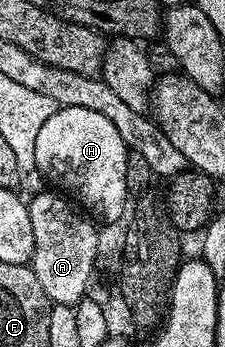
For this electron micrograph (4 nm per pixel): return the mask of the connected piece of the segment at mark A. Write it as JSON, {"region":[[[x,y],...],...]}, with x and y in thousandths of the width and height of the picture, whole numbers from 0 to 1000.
{"region":[[[196,548],[120,573],[133,646],[151,669],[151,726],[133,764],[151,795],[169,795],[169,818],[187,818],[187,841],[204,841],[218,873],[333,885],[396,844],[391,810],[427,778],[444,674],[427,666],[431,643],[404,625],[360,614],[280,556],[244,556]]]}

